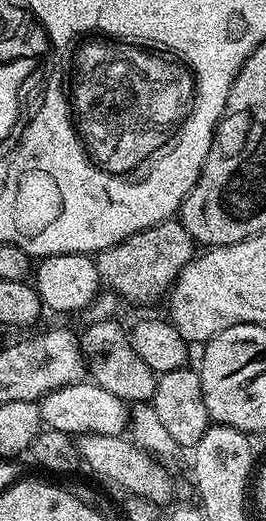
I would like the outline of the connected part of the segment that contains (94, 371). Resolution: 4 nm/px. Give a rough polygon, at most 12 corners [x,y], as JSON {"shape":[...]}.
{"shape":[[120,319],[86,323],[92,383],[126,405],[152,401],[158,373]]}

